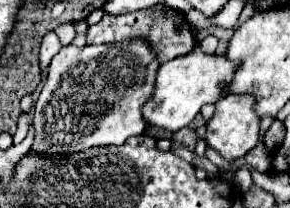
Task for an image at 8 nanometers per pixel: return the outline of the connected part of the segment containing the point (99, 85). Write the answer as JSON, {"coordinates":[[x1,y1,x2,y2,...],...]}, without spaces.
{"coordinates":[[127,39,127,43,101,43,101,45,83,45,81,49,77,45,67,45,63,47,51,61,47,69,47,81,43,83,43,89,39,93,39,99,35,103,35,113,33,113,33,125,35,125,35,141,33,141,33,151,39,153,69,153,69,151,83,151,89,147,105,147,105,145,121,145,127,137,131,135,141,135,149,127,143,123,143,103,151,99,151,91,155,89,155,75,159,69,159,61,155,61,155,51,143,43,143,39]]}

